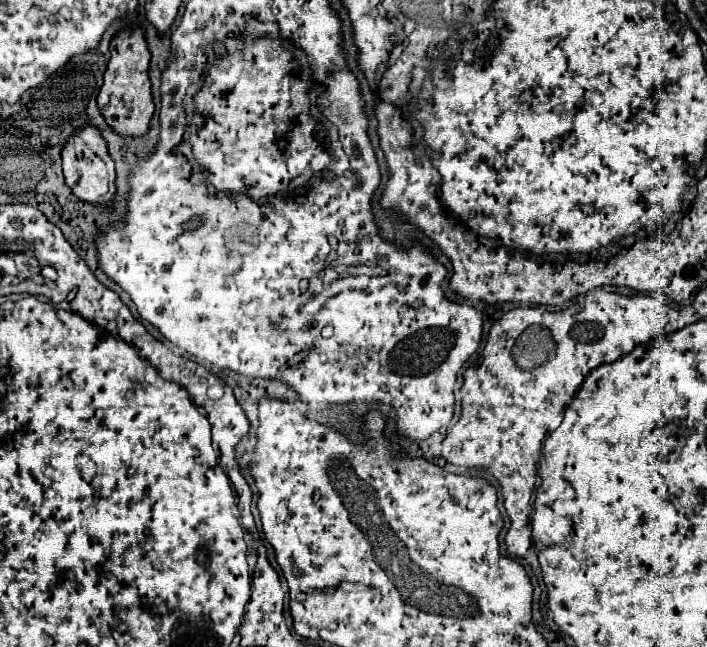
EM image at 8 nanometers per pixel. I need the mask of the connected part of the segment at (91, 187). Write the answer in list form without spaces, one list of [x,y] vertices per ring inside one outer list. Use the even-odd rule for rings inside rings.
[[[88,126],[68,140],[68,144],[62,150],[62,168],[66,184],[78,200],[84,200],[88,204],[98,204],[104,208],[114,206],[114,194],[116,194],[114,162],[108,156],[106,142],[96,128]]]

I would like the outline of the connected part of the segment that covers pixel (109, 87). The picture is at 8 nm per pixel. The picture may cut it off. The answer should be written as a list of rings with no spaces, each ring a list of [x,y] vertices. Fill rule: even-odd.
[[[140,28],[130,32],[120,32],[110,46],[110,62],[104,72],[104,86],[98,94],[98,108],[104,116],[106,124],[118,136],[144,136],[150,130],[150,120],[154,114],[152,88],[148,78],[150,52],[144,42],[144,34]]]

